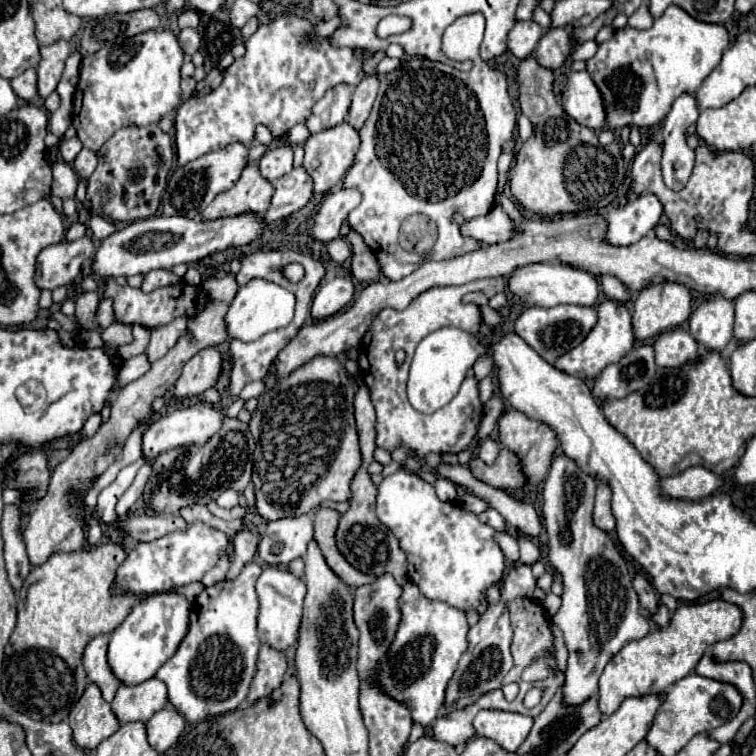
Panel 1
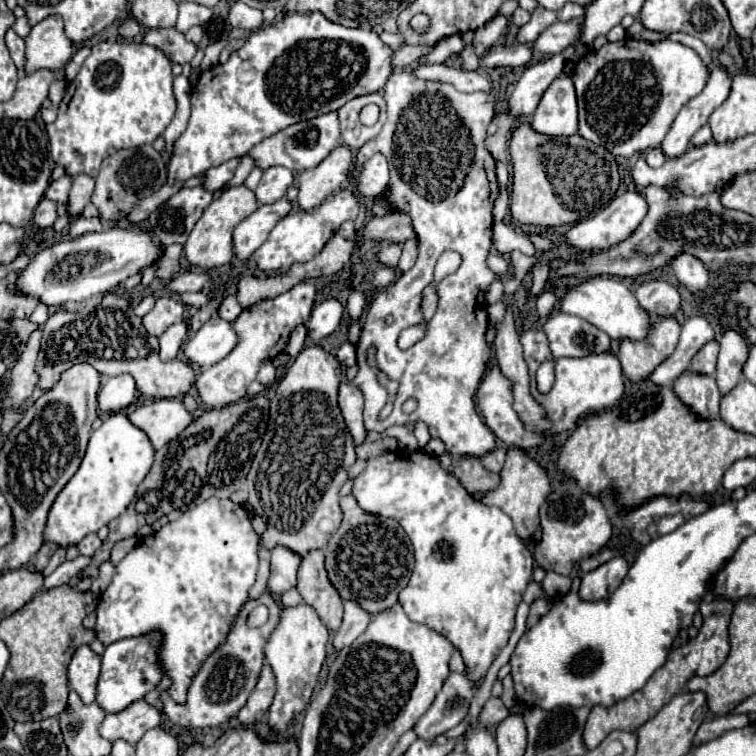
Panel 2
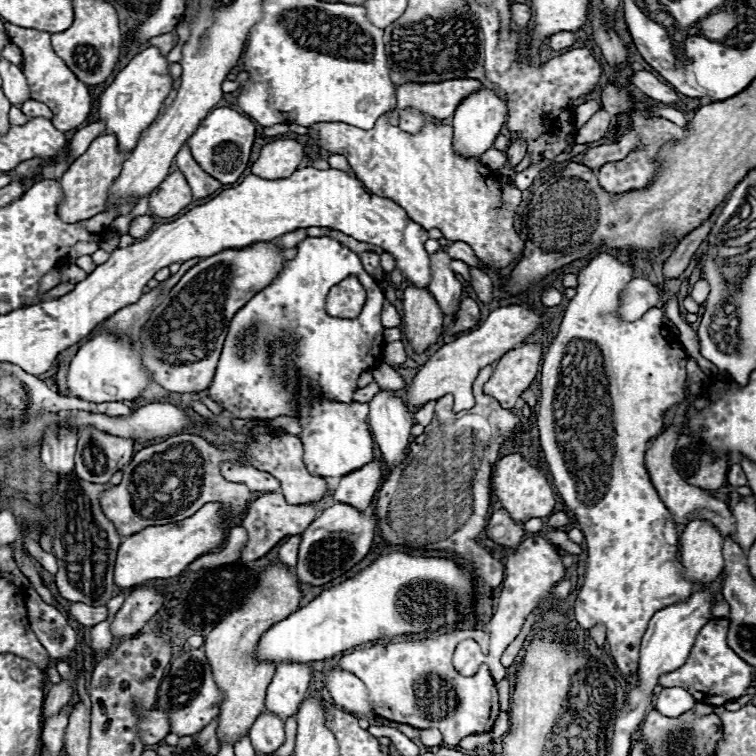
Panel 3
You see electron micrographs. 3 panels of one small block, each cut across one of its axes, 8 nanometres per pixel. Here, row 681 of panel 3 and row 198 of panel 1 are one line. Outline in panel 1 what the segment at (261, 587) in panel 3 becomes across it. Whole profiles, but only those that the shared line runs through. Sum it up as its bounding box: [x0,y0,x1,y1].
[202,164,274,220]

